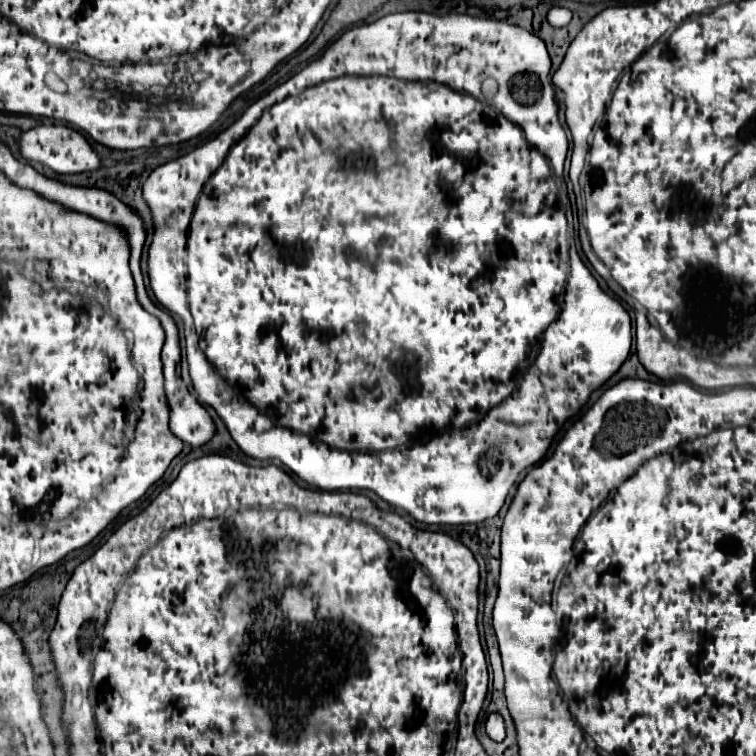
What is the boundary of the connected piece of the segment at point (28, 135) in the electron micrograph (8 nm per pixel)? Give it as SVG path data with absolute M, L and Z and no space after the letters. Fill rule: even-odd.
M60 124L36 126L36 128L28 130L28 132L22 132L20 142L18 142L18 150L20 150L24 160L48 166L50 170L54 170L58 174L88 172L88 170L96 170L98 164L100 164L98 154L90 148L86 138L80 132L76 132L76 130L68 128L68 126L60 126Z

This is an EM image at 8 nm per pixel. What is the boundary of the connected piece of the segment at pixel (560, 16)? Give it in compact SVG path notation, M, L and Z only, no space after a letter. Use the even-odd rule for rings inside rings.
M552 8L548 12L548 22L556 28L562 28L562 26L568 26L572 20L572 12L568 8Z

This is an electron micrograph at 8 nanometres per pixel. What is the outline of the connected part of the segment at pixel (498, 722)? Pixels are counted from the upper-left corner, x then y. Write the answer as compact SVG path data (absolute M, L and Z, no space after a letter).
M490 714L486 720L486 734L490 736L490 740L494 742L502 742L506 732L504 732L504 720L500 714Z

